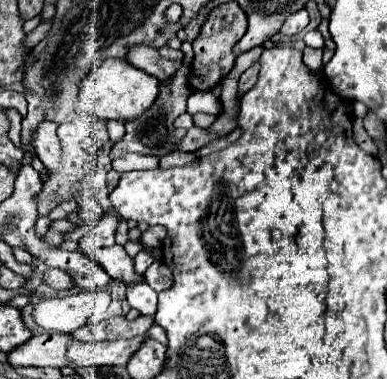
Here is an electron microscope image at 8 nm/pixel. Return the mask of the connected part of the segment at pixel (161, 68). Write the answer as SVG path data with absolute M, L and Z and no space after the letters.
M141 43L141 47L129 47L129 55L127 55L125 59L127 59L133 67L143 69L145 73L157 77L159 81L169 79L169 77L181 67L181 63L163 59L163 57L157 53L157 49L145 47L143 43Z

